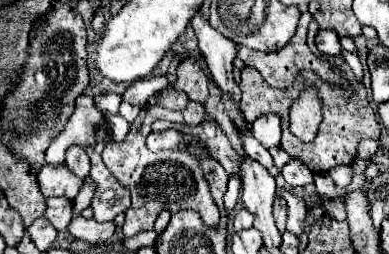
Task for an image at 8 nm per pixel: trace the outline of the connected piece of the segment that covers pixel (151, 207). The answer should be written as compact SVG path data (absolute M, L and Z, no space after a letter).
M148 106L142 108L134 124L130 126L130 132L124 142L110 142L102 154L102 160L106 168L114 174L114 178L130 190L132 194L132 206L126 210L126 220L122 226L124 238L132 238L140 232L152 230L154 220L162 210L180 212L184 210L194 210L202 216L204 224L208 228L216 228L220 214L218 206L212 202L210 188L206 184L206 178L202 176L202 168L198 164L198 154L200 150L206 150L198 140L182 140L182 148L176 150L162 150L162 152L150 152L146 148L146 136L148 136Z

